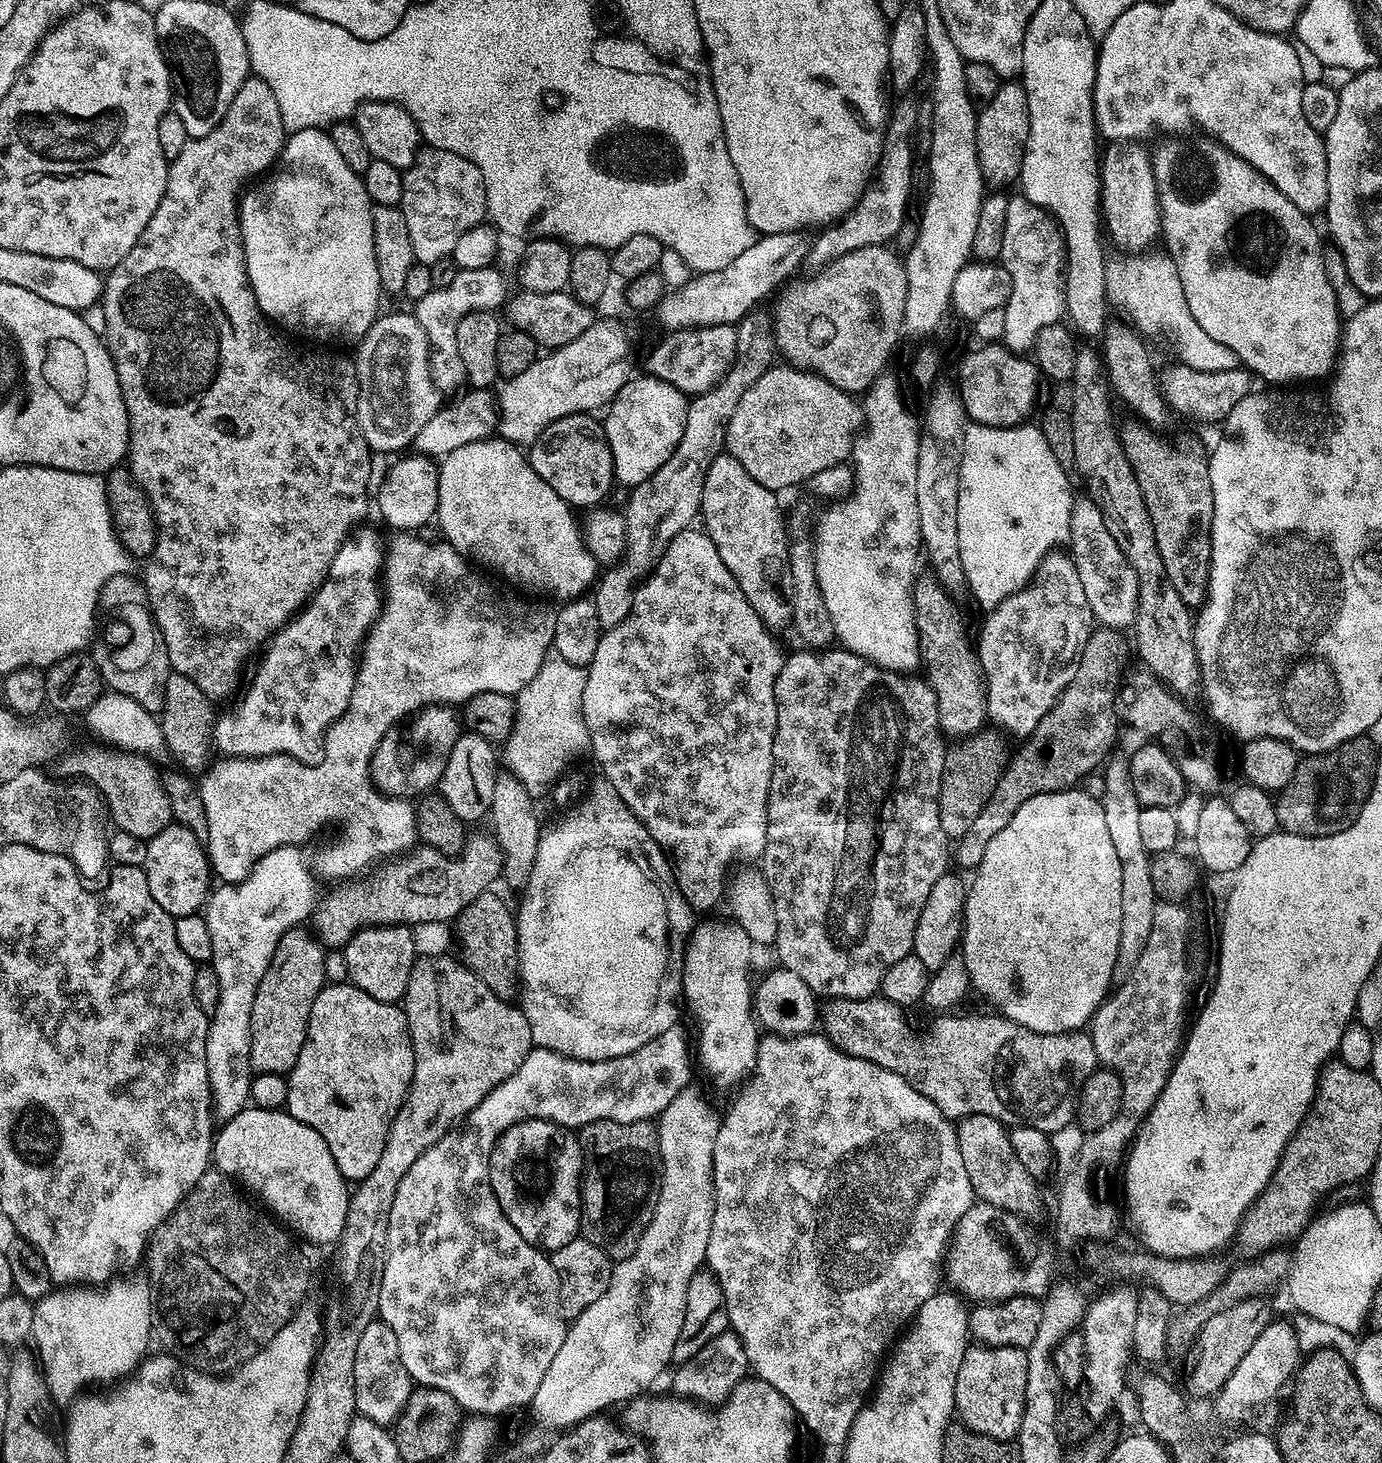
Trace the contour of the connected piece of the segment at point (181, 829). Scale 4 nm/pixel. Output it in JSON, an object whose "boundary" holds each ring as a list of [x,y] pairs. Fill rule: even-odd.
{"boundary":[[[173,822],[150,837],[142,849],[145,852],[142,867],[146,882],[150,882],[150,894],[154,894],[154,902],[158,902],[158,906],[162,906],[162,910],[166,910],[166,914],[173,918],[197,915],[205,907],[210,895],[210,865],[205,845],[194,833],[186,830],[186,826]]]}

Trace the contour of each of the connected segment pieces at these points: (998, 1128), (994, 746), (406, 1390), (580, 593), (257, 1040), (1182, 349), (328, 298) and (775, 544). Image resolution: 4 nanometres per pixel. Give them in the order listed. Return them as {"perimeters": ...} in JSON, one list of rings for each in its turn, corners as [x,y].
{"perimeters":[[[[970,1114],[955,1121],[958,1138],[958,1154],[962,1154],[962,1166],[970,1178],[973,1193],[983,1203],[993,1204],[1008,1212],[1029,1214],[1036,1208],[1036,1184],[1033,1173],[1018,1162],[1014,1146],[1010,1146],[1009,1129],[986,1114]]],[[[987,732],[976,733],[961,741],[945,753],[944,768],[940,779],[938,816],[942,830],[950,840],[957,840],[970,830],[970,825],[978,818],[982,806],[993,793],[1007,761],[1007,753],[1001,742]]],[[[381,1320],[372,1321],[358,1338],[354,1356],[354,1390],[357,1413],[389,1427],[403,1415],[414,1391],[412,1378],[400,1358],[394,1330]]],[[[489,438],[487,440],[479,440],[478,442],[470,442],[466,446],[458,446],[458,450],[454,450],[448,456],[443,457],[438,464],[439,482],[438,482],[438,504],[435,519],[440,522],[440,528],[444,531],[443,539],[451,544],[453,550],[459,552],[465,558],[477,560],[477,565],[485,564],[488,568],[493,568],[500,576],[505,576],[512,584],[517,584],[521,588],[519,591],[537,592],[537,597],[548,598],[544,596],[553,596],[557,602],[567,602],[581,599],[595,585],[598,579],[598,561],[595,555],[588,548],[588,541],[582,531],[581,521],[576,521],[577,513],[571,504],[568,504],[558,494],[554,494],[554,486],[546,486],[546,482],[542,482],[542,478],[538,478],[538,474],[532,469],[528,463],[525,453],[521,451],[515,444],[511,444],[508,440],[499,438]]],[[[297,926],[280,936],[266,974],[262,974],[262,982],[258,982],[254,1010],[250,1010],[250,1062],[257,1073],[284,1076],[291,1072],[308,1037],[310,1006],[314,1006],[314,998],[318,998],[326,983],[326,948],[306,929]]],[[[1128,254],[1124,260],[1109,259],[1106,263],[1106,294],[1108,303],[1128,320],[1144,327],[1143,335],[1156,336],[1161,332],[1176,351],[1175,359],[1181,364],[1202,372],[1217,372],[1237,367],[1234,350],[1214,342],[1190,314],[1186,306],[1186,294],[1182,294],[1182,282],[1178,278],[1176,263],[1171,256],[1148,256],[1152,254]]],[[[305,126],[302,130],[291,133],[285,139],[284,149],[280,151],[280,159],[276,161],[274,167],[263,179],[265,180],[257,188],[245,187],[238,200],[240,237],[244,243],[244,261],[248,271],[248,281],[261,312],[268,317],[273,325],[279,326],[281,329],[284,327],[285,333],[297,332],[298,335],[305,336],[308,340],[353,340],[353,342],[363,340],[364,335],[368,333],[370,326],[376,321],[377,315],[381,311],[382,289],[378,278],[378,262],[374,258],[373,202],[367,196],[361,173],[350,170],[350,166],[346,166],[342,154],[334,146],[331,135],[323,127]]],[[[721,454],[710,462],[710,470],[706,470],[699,514],[703,531],[707,532],[710,542],[714,542],[714,550],[718,550],[722,562],[726,562],[726,570],[734,574],[738,590],[742,590],[750,606],[770,630],[787,627],[793,614],[788,569],[790,532],[776,499],[777,493],[762,486],[762,482],[754,482],[748,468],[742,466],[738,458]]]]}

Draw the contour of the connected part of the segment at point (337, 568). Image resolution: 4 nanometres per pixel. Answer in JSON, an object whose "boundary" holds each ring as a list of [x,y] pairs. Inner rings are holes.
{"boundary":[[[363,528],[353,531],[338,550],[338,554],[334,554],[334,562],[328,568],[328,575],[320,583],[319,588],[312,593],[312,599],[267,641],[266,647],[268,646],[268,649],[265,650],[264,657],[261,658],[260,665],[257,666],[256,673],[253,674],[252,681],[249,682],[248,689],[244,692],[244,697],[229,712],[224,712],[221,716],[219,713],[215,717],[214,748],[215,751],[220,751],[221,757],[250,760],[256,756],[288,756],[291,760],[301,760],[304,764],[315,764],[324,755],[324,736],[331,730],[332,724],[342,718],[342,714],[350,706],[350,698],[354,694],[358,661],[362,656],[362,649],[368,639],[368,634],[376,625],[376,620],[379,619],[382,609],[382,573],[385,571],[386,544],[380,541],[378,533]]]}

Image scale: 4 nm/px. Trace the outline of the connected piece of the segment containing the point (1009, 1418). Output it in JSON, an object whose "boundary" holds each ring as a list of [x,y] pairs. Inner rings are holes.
{"boundary":[[[979,1342],[969,1346],[954,1382],[955,1415],[960,1416],[959,1423],[983,1436],[1011,1441],[1018,1434],[1022,1410],[1026,1406],[1027,1369],[1028,1354],[1025,1349]]]}

